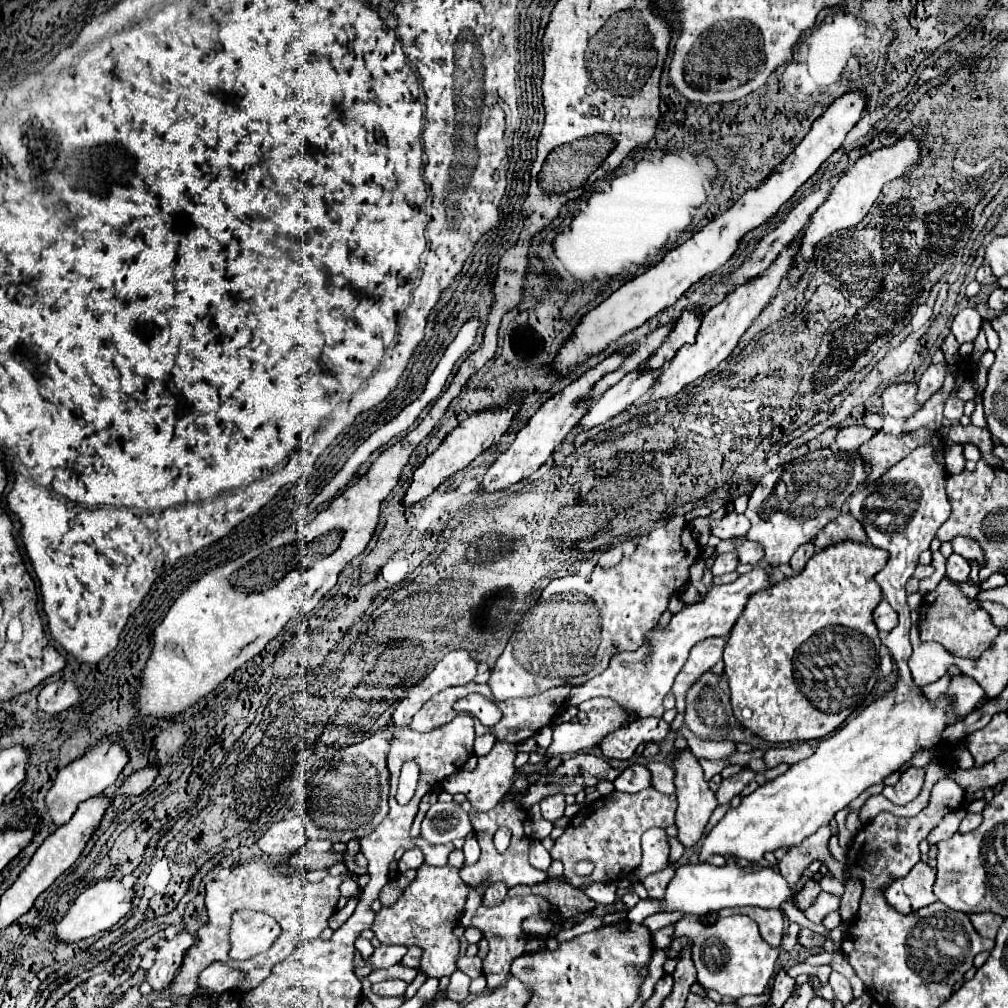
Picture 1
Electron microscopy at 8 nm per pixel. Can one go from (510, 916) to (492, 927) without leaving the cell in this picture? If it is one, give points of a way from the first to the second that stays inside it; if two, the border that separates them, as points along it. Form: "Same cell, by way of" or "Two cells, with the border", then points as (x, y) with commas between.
Same cell, by way of (499, 923)

